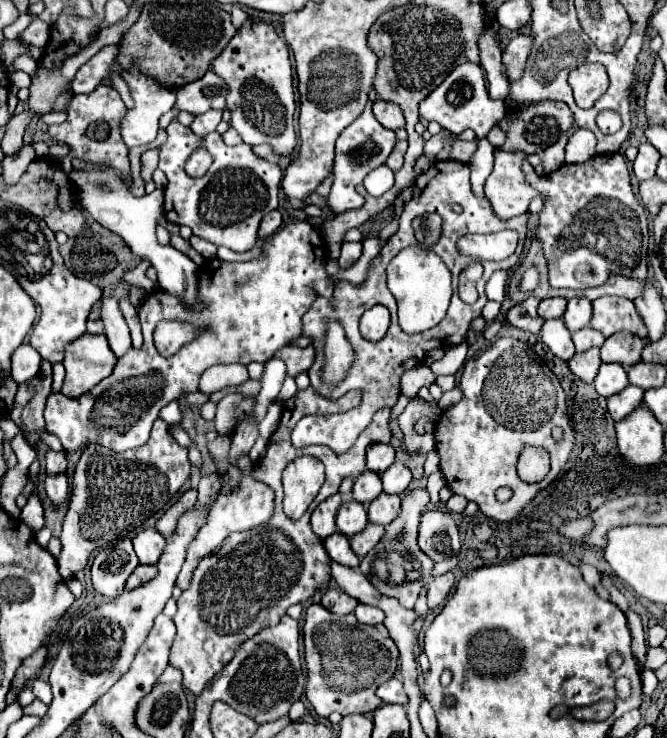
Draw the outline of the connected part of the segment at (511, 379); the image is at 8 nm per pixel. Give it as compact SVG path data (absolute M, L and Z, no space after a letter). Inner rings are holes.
M498 338L480 356L466 360L460 390L464 398L444 410L434 432L442 474L452 492L462 494L466 500L474 500L484 516L496 522L512 522L522 508L558 476L570 458L574 432L568 420L564 390L546 362L542 362L528 344L514 338ZM552 426L564 430L560 442L552 438ZM524 444L544 446L550 452L552 468L538 484L526 484L516 474L516 460ZM470 446L478 446L474 462L470 462ZM502 486L514 492L504 504L496 502L494 496Z

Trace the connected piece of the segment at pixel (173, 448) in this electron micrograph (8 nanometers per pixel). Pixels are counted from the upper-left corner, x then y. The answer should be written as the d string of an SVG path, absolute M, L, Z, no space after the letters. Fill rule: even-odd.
M160 418L152 426L150 440L134 450L116 454L100 444L88 444L76 464L70 488L68 514L64 518L60 542L62 552L56 556L60 576L68 580L84 570L90 552L118 538L132 538L140 526L162 510L190 476L188 450L176 444L168 434L168 424Z

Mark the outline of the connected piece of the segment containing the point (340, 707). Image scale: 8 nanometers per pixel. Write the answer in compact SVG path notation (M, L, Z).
M312 604L306 608L302 634L304 634L304 660L308 670L306 698L320 718L328 718L332 712L340 712L342 716L370 714L382 706L380 698L376 698L376 688L394 676L396 662L398 662L396 644L392 642L388 628L384 624L368 626L358 622L354 614L338 616L338 614L332 614L330 610L324 610L324 606Z

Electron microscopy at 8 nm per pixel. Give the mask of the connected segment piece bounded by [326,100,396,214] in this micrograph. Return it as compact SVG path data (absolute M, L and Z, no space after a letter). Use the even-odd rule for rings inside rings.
M368 100L368 106L364 108L364 112L348 128L344 128L344 132L336 140L336 156L334 156L334 170L332 170L334 184L332 184L330 194L326 196L328 208L334 214L342 214L346 210L362 206L362 196L356 192L356 186L366 178L366 174L370 170L374 170L376 166L386 162L386 158L390 156L394 144L396 144L396 134L392 130L384 128L374 118L372 102Z

